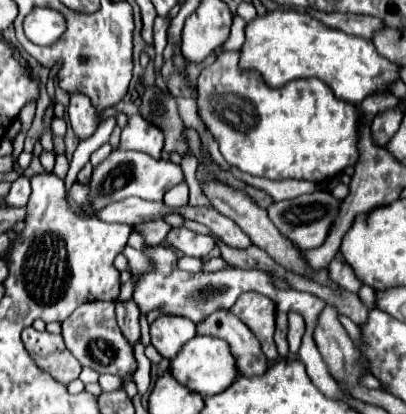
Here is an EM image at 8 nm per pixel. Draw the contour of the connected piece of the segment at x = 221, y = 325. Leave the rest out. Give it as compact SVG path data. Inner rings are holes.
M218 310L198 326L198 334L210 334L226 340L238 362L242 376L262 376L268 370L268 358L264 356L260 342L238 318L228 310Z

